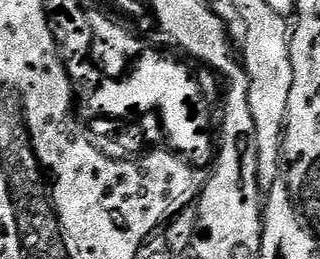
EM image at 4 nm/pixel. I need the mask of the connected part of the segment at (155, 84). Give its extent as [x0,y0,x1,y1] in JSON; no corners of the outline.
[124,52,212,147]

